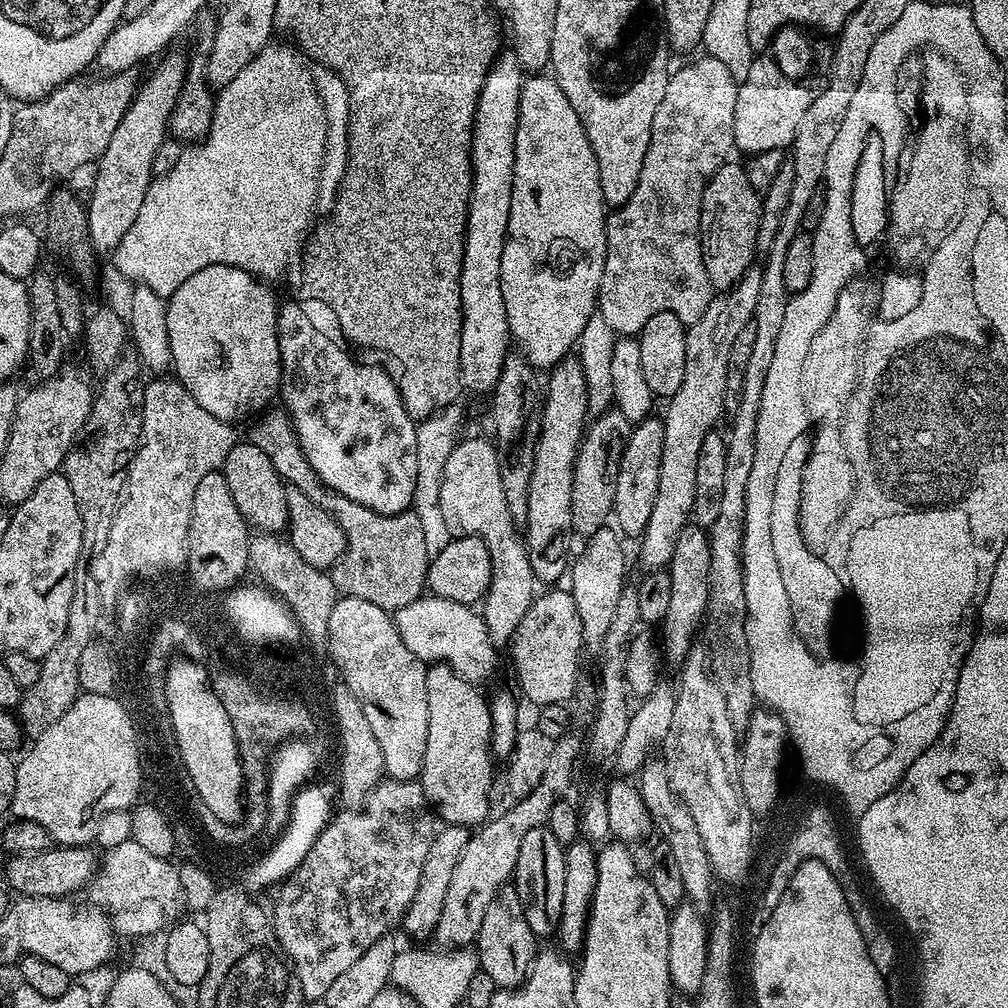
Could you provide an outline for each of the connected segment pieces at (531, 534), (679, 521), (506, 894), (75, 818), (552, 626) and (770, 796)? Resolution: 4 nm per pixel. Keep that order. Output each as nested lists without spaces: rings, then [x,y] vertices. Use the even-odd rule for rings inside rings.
[[[569,354],[557,362],[546,376],[544,417],[540,423],[540,437],[534,450],[534,472],[530,474],[530,502],[526,506],[526,523],[522,525],[524,547],[528,549],[530,566],[537,581],[552,586],[570,568],[568,536],[573,535],[570,522],[570,490],[574,478],[576,451],[586,431],[588,384],[579,359]],[[548,376],[548,380],[547,380]]]
[[[753,266],[742,274],[742,278],[729,288],[727,292],[713,295],[710,306],[706,306],[706,314],[698,318],[687,329],[686,338],[686,374],[682,374],[682,386],[667,401],[668,409],[662,412],[664,421],[664,437],[662,438],[662,474],[658,474],[658,498],[654,502],[654,511],[650,514],[650,522],[646,522],[646,530],[639,537],[640,564],[644,570],[667,569],[670,558],[674,554],[674,542],[678,542],[678,534],[689,527],[692,507],[694,506],[694,482],[696,481],[698,450],[702,447],[702,438],[717,427],[720,415],[726,412],[726,378],[730,367],[730,346],[734,346],[734,334],[742,331],[742,326],[752,323],[754,302],[758,302],[758,293],[762,287],[760,268]]]
[[[505,886],[500,893],[486,906],[486,914],[482,917],[482,926],[478,930],[474,941],[474,951],[478,957],[479,971],[485,972],[494,980],[497,989],[516,988],[528,975],[528,969],[532,966],[532,960],[538,951],[538,937],[530,930],[530,926],[524,917],[524,908],[520,905],[520,899],[515,887]]]
[[[81,691],[76,701],[68,710],[53,725],[39,733],[35,737],[36,740],[32,744],[32,749],[25,754],[24,757],[19,757],[16,766],[16,785],[14,786],[14,798],[10,809],[11,815],[16,820],[29,820],[30,822],[38,822],[48,831],[49,834],[56,832],[64,832],[63,843],[68,846],[88,846],[95,841],[96,831],[98,830],[98,822],[102,822],[102,818],[106,814],[110,814],[110,810],[122,810],[123,808],[131,809],[129,803],[132,800],[133,793],[136,792],[137,773],[142,769],[140,763],[141,749],[138,747],[138,733],[136,725],[124,709],[119,701],[112,697],[106,697],[105,694],[90,694],[89,692]]]
[[[541,591],[533,600],[530,610],[526,610],[522,622],[518,622],[510,641],[516,680],[525,698],[535,706],[571,701],[571,696],[576,692],[580,648],[584,647],[582,622],[571,592]]]
[[[757,707],[748,720],[748,727],[743,729],[740,756],[740,785],[746,806],[752,813],[771,813],[781,799],[780,779],[784,776],[784,755],[787,752],[790,752],[790,737],[784,719],[767,707]]]

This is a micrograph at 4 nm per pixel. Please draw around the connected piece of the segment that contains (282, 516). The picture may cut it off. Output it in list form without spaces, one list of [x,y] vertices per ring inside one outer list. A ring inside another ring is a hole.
[[[238,442],[226,454],[222,469],[226,482],[230,482],[230,494],[234,494],[234,504],[253,529],[280,534],[288,527],[288,511],[286,510],[285,483],[280,479],[278,470],[274,470],[274,462],[258,446],[251,442]]]

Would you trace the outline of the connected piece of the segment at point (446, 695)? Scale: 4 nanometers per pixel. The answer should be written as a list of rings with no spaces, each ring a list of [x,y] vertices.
[[[435,663],[427,672],[427,738],[423,770],[418,782],[423,786],[428,803],[435,815],[447,825],[474,828],[482,824],[490,814],[492,790],[491,732],[492,722],[489,701],[478,692],[475,685],[462,679],[443,663]]]

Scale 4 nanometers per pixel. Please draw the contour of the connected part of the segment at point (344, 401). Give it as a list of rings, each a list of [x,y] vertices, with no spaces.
[[[281,303],[276,310],[278,350],[280,351],[280,390],[282,407],[292,419],[298,442],[314,474],[330,490],[358,502],[378,514],[398,514],[412,508],[412,495],[418,478],[417,421],[410,418],[396,389],[391,371],[359,364],[343,352],[296,304]]]

